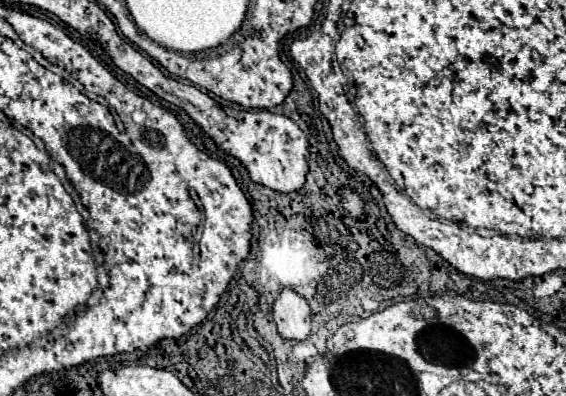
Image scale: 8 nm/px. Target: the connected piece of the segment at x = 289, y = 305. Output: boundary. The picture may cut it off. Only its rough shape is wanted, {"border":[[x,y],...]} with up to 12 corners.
{"border":[[292,289],[274,303],[274,323],[288,341],[310,335],[310,305]]}

